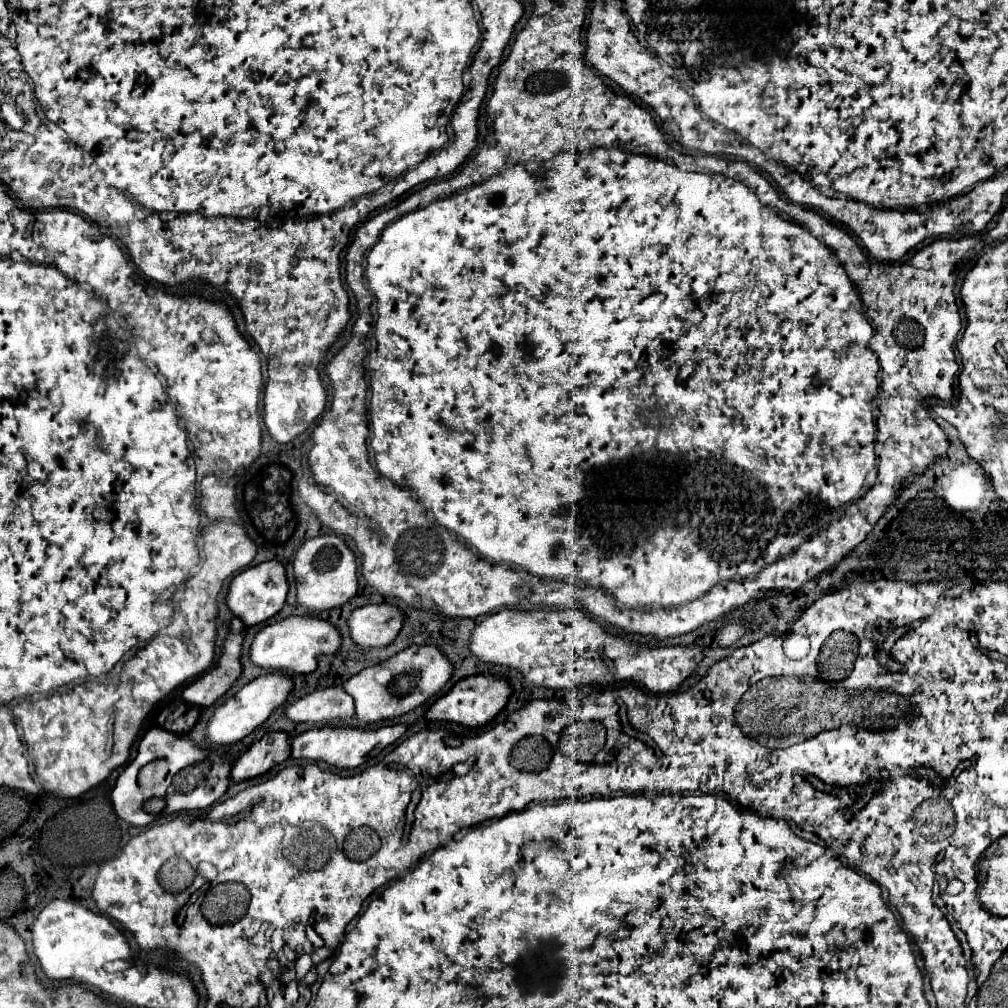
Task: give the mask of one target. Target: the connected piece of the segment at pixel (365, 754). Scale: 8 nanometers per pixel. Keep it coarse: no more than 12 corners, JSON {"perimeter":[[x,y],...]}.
{"perimeter":[[404,724],[320,728],[290,742],[290,758],[338,770],[394,744]]}

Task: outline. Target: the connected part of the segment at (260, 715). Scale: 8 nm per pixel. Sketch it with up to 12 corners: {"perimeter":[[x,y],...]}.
{"perimeter":[[266,674],[216,708],[214,746],[240,742],[284,704],[292,680]]}

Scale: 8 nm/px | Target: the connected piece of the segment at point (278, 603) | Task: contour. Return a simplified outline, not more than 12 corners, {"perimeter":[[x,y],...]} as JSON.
{"perimeter":[[280,562],[240,572],[226,606],[244,622],[260,624],[286,602]]}

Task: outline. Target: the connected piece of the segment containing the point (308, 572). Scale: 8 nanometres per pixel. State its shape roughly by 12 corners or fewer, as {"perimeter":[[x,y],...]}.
{"perimeter":[[340,536],[310,538],[294,558],[296,600],[310,612],[348,602],[356,558]]}

